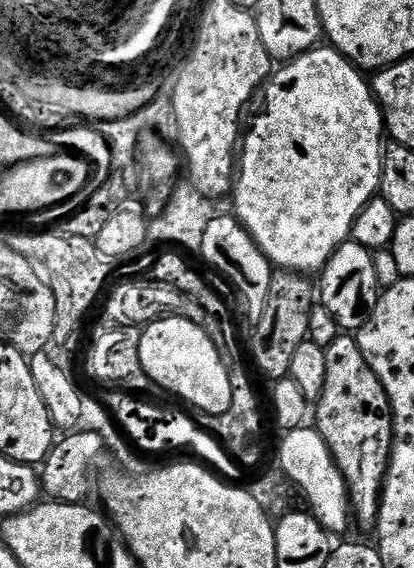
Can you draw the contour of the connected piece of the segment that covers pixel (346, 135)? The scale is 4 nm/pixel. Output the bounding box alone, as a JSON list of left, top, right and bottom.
[234,45,386,273]

